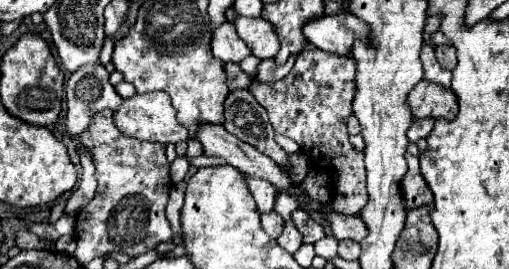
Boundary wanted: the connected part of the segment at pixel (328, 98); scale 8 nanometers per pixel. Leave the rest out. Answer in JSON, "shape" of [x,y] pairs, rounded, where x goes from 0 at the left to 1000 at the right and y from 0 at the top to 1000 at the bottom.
{"shape":[[[601,178],[589,193],[562,290],[534,312],[499,297],[487,335],[523,401],[530,461],[542,491],[574,513],[617,625],[644,625],[656,706],[648,714],[648,743],[633,766],[648,788],[703,803],[715,751],[723,751],[715,684],[715,565],[695,558],[680,483],[699,349],[699,223],[688,208],[644,201],[625,178]]]}

